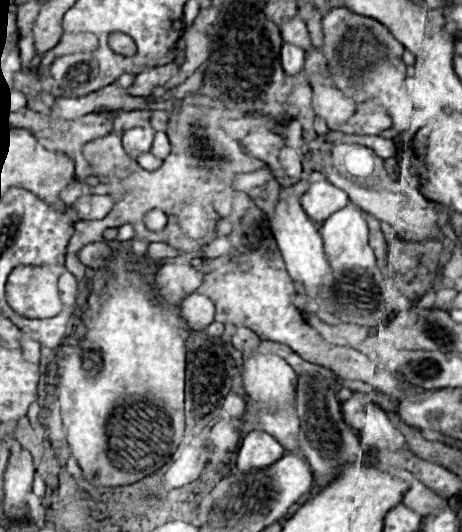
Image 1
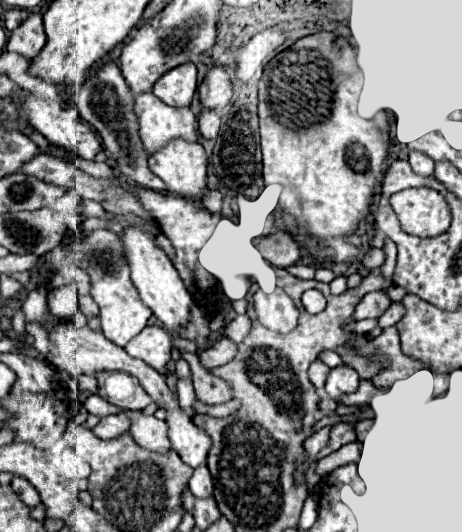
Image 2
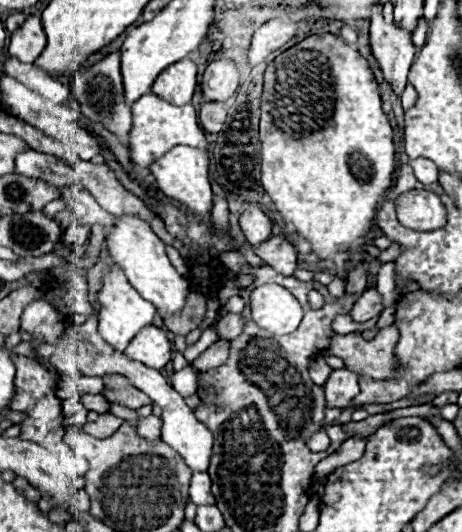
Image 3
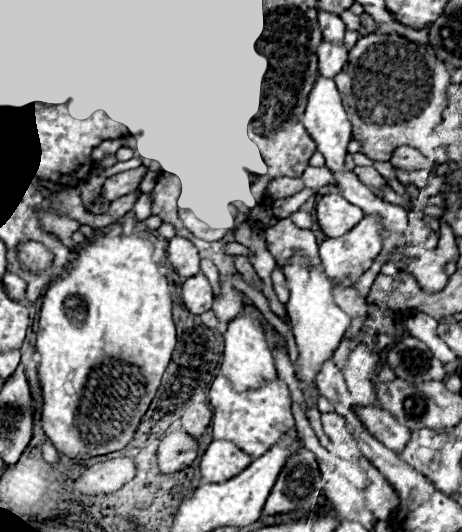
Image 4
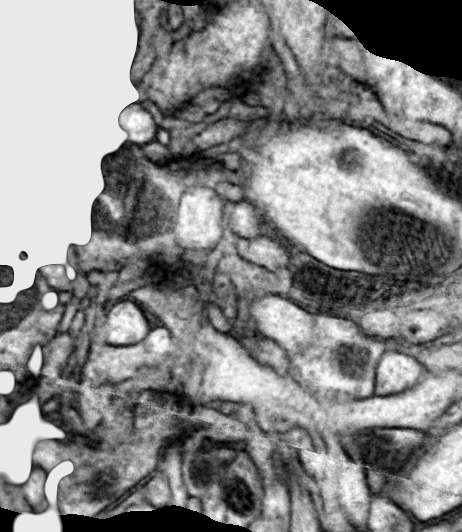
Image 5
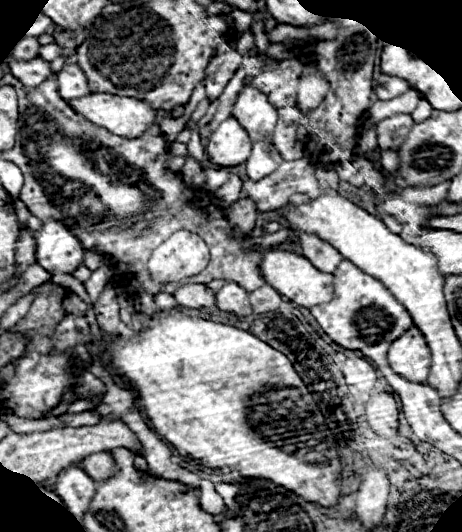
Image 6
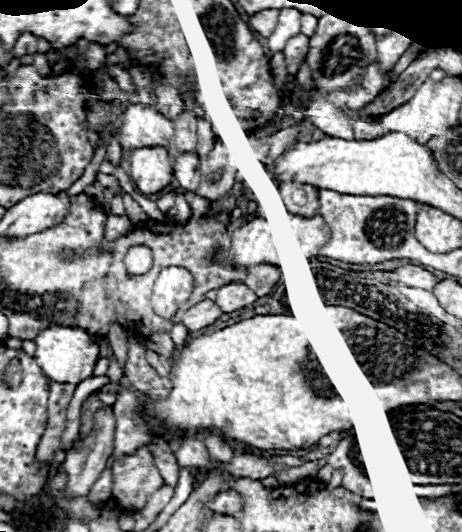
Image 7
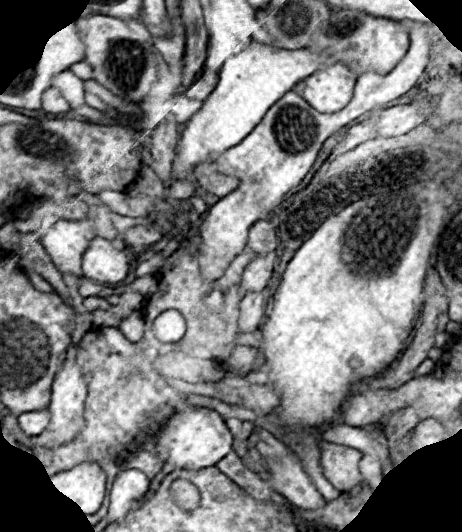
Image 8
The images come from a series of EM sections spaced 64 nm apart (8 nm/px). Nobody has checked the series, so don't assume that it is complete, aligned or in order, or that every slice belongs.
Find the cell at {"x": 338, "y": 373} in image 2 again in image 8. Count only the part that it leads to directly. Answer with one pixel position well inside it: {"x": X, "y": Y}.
{"x": 196, "y": 438}

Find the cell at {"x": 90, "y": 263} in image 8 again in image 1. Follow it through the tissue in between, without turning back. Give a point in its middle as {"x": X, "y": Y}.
{"x": 321, "y": 197}

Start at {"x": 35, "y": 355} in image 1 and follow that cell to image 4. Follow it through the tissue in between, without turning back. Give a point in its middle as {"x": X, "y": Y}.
{"x": 15, "y": 287}

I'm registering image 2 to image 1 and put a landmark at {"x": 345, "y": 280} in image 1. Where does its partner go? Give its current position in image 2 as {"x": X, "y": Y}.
{"x": 116, "y": 269}

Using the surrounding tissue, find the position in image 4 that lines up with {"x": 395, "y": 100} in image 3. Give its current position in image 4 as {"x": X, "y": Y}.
{"x": 22, "y": 370}

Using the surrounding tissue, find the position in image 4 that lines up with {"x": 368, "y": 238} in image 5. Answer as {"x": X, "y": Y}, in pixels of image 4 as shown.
{"x": 129, "y": 363}

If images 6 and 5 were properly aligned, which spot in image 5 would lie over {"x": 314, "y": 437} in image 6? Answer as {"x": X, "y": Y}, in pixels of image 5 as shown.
{"x": 419, "y": 252}

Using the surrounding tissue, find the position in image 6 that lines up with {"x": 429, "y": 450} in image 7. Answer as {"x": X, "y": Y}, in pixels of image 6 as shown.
{"x": 266, "y": 526}

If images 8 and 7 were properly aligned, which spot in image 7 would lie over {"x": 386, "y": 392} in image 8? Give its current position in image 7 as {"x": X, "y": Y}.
{"x": 225, "y": 467}

